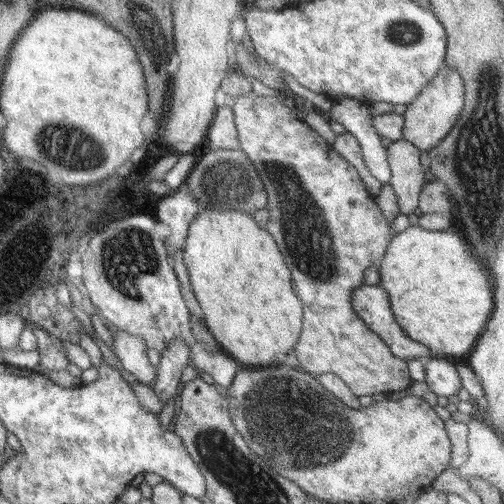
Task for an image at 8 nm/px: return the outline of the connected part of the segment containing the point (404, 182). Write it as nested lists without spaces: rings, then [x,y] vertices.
[[[402,138],[388,146],[387,154],[392,175],[388,183],[397,194],[400,213],[408,216],[408,214],[413,213],[419,207],[419,196],[426,182],[426,172],[424,172],[424,166],[422,166],[419,159],[420,150],[412,142]]]

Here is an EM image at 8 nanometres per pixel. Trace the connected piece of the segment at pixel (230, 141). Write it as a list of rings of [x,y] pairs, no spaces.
[[[232,105],[217,107],[207,132],[212,145],[219,149],[241,150],[234,117]]]

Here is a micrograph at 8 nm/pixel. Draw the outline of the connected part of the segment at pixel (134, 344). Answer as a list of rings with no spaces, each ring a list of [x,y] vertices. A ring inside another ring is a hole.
[[[114,326],[109,327],[110,331],[113,333],[112,344],[114,345],[114,353],[118,360],[121,361],[124,370],[130,373],[132,380],[136,380],[143,385],[148,386],[148,383],[152,382],[150,387],[153,385],[155,380],[155,367],[152,366],[150,360],[147,358],[147,345],[140,336],[131,336],[128,332],[120,330]]]

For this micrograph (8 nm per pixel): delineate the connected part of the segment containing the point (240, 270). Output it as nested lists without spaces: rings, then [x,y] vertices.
[[[216,207],[199,212],[188,229],[182,252],[195,297],[204,316],[205,326],[218,342],[221,352],[234,358],[242,367],[255,369],[276,365],[276,354],[290,352],[301,336],[303,325],[302,301],[292,292],[292,276],[286,268],[274,238],[262,230],[252,214]]]

